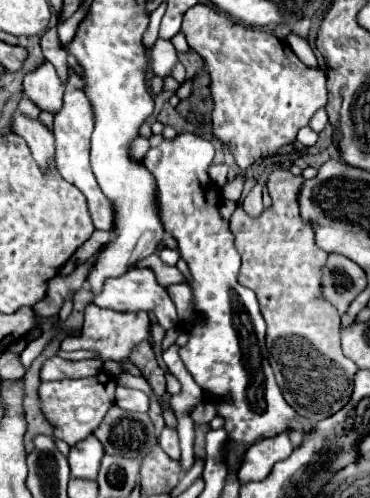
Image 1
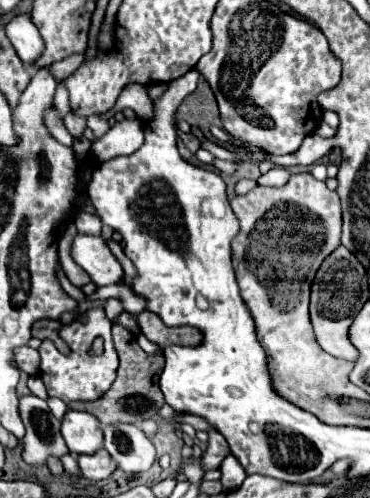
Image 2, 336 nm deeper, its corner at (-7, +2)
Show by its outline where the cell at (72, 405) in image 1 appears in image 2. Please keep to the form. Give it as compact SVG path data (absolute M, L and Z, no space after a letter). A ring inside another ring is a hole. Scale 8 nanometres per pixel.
M89 308L87 316L89 316L87 322L71 322L71 324L61 326L61 330L59 330L59 336L71 348L69 356L63 356L51 340L45 340L39 348L39 354L41 354L39 376L45 382L47 394L61 398L65 404L99 400L111 388L111 384L115 382L115 376L117 376L119 358L117 358L117 350L111 340L111 322L105 316L105 310L103 308ZM97 336L101 336L105 340L105 352L101 356L91 356L89 350L91 350L91 344Z

